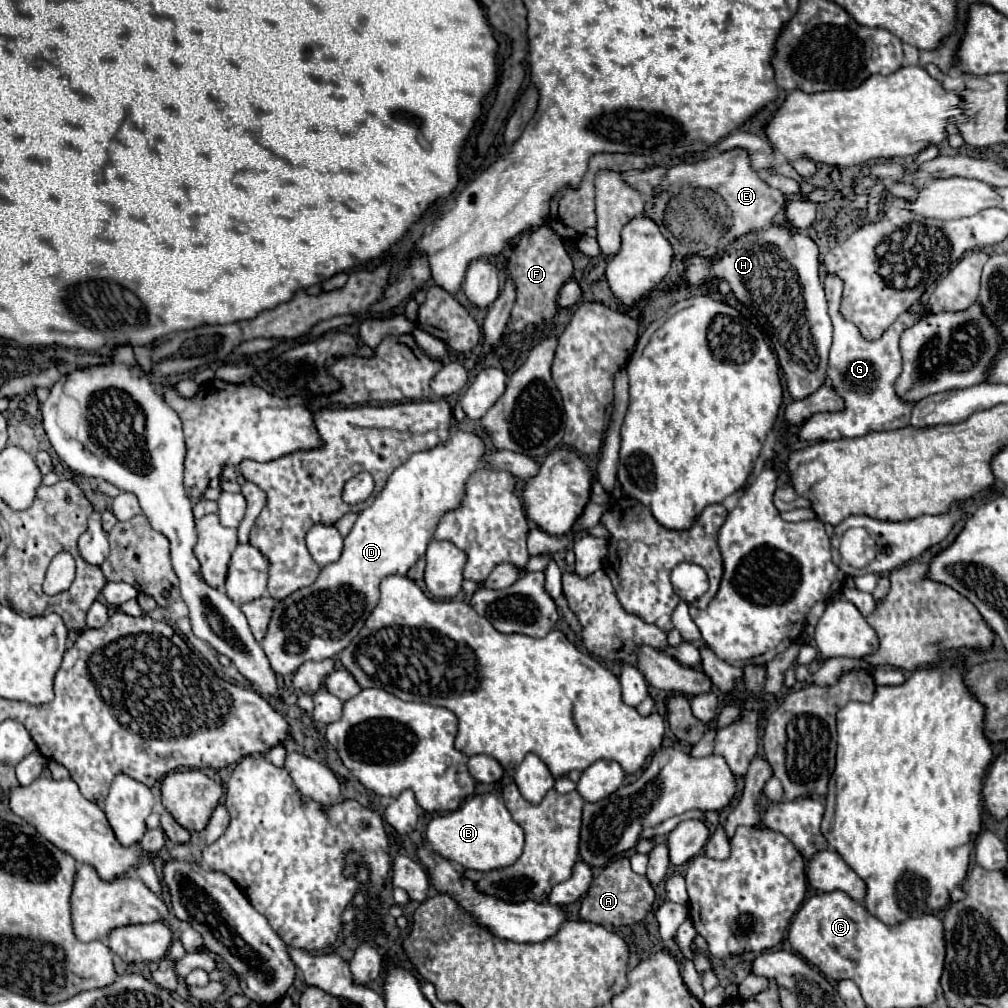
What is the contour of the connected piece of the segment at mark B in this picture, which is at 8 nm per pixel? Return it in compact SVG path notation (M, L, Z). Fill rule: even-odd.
M492 793L474 795L462 807L448 815L438 815L428 823L426 841L440 857L448 859L462 869L476 869L476 871L490 871L498 867L512 865L524 847L524 831L522 827L510 817L504 799Z

